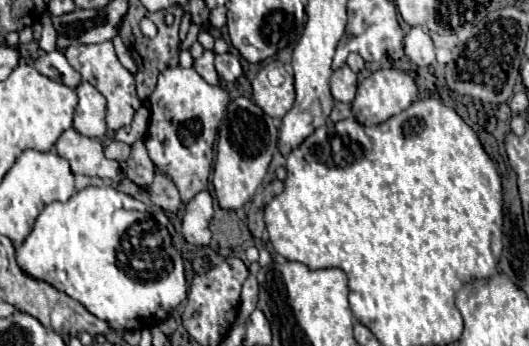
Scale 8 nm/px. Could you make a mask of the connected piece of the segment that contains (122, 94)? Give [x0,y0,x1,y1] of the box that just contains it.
[64,41,142,129]

